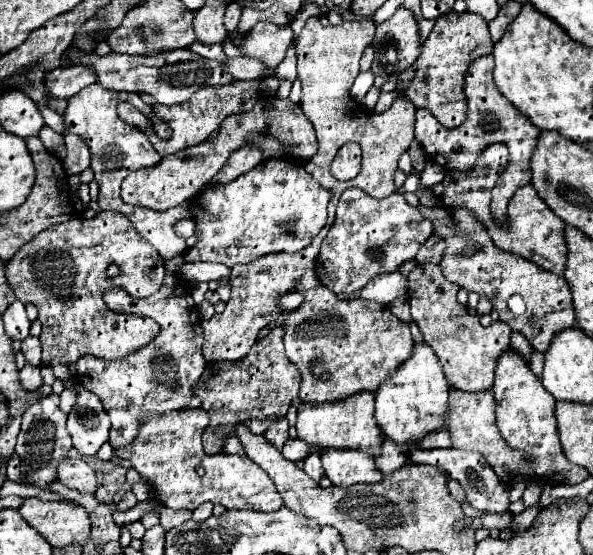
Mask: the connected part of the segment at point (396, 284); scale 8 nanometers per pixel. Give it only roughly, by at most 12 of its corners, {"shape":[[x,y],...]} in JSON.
{"shape":[[399,271],[375,275],[361,289],[363,299],[389,305],[407,293]]}

